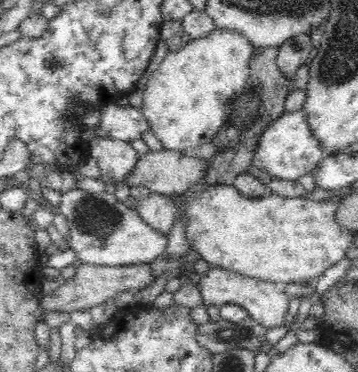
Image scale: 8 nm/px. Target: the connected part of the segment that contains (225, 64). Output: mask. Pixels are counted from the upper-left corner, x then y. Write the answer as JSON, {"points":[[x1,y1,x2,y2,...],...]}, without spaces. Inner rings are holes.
{"points":[[214,27,207,36,190,40,189,43,176,52,170,52,166,59,158,66,147,82,146,88,140,94,144,107,141,112,151,123,153,134,162,142,164,149,178,150,182,155,206,158,208,162,214,160,223,147,214,144,214,136,220,132,222,126,227,125,227,106,240,93,247,91,248,81,253,74,253,60,257,54,257,47,242,32,236,29]]}

